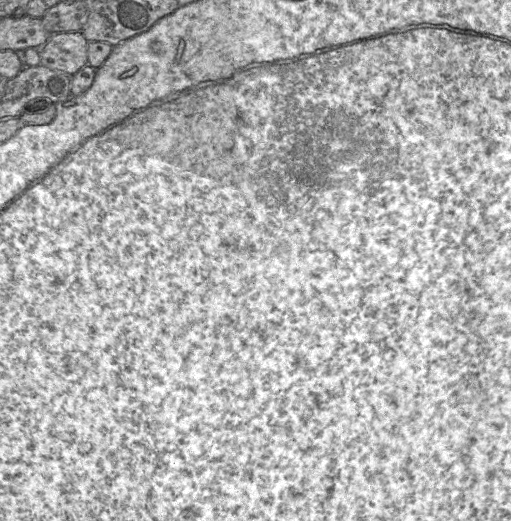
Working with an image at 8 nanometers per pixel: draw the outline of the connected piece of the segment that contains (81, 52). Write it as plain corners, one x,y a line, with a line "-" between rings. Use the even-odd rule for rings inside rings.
81,31
50,35
39,48
40,65
73,76
88,64
88,43

